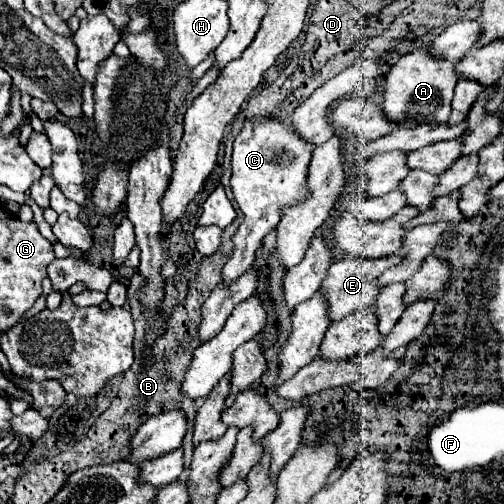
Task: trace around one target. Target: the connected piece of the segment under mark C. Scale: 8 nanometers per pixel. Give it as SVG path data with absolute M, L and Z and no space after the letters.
M254 118L244 124L242 132L234 140L230 178L230 188L244 220L232 236L234 250L222 268L222 284L234 282L238 276L250 270L264 236L272 232L280 220L278 210L284 204L296 204L296 200L304 200L304 196L308 196L304 180L312 150L312 144L304 144L304 140L300 140L296 132L292 132L292 128L280 120Z

